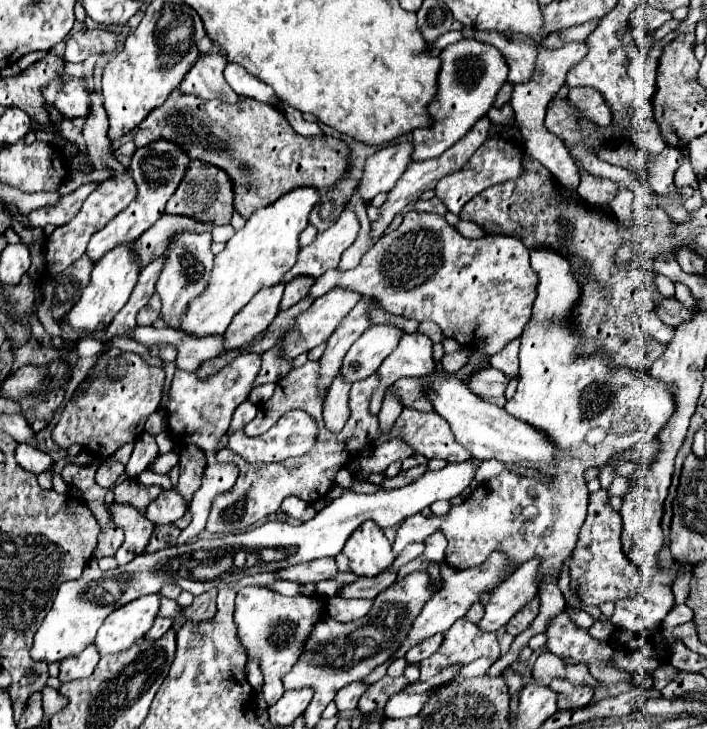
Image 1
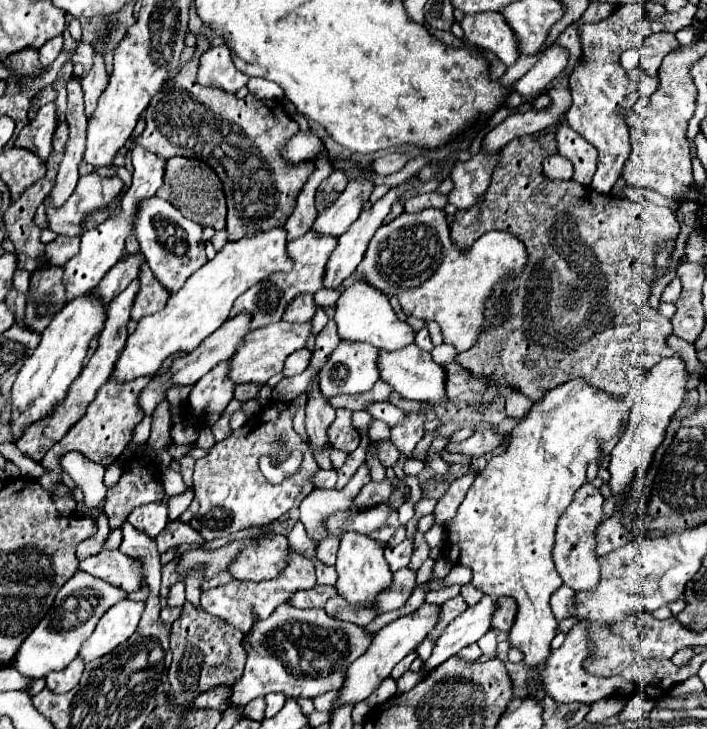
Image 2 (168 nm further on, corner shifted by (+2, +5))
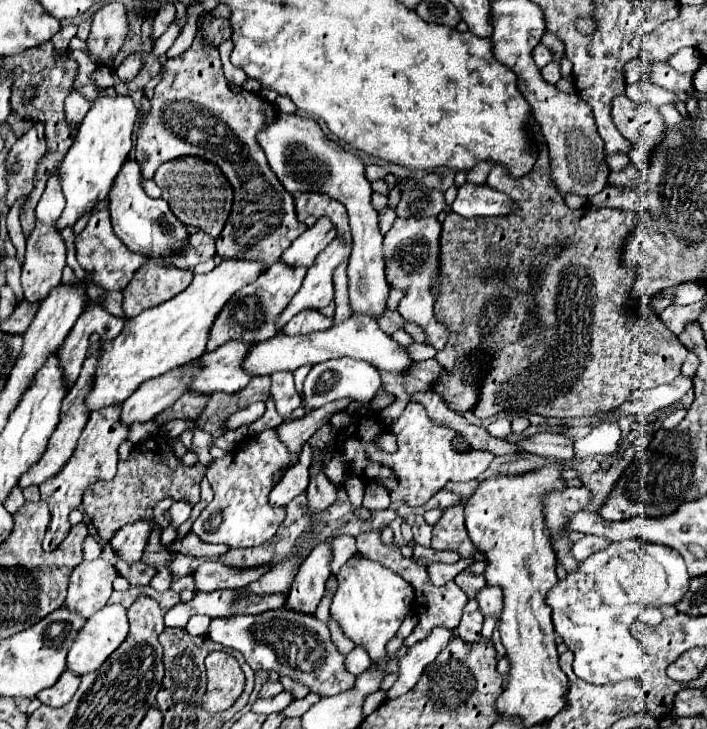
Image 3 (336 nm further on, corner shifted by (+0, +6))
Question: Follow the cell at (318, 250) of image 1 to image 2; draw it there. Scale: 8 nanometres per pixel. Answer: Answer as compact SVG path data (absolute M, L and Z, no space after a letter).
M312 232L288 242L286 252L288 252L290 260L294 262L292 270L290 272L272 272L268 278L250 286L242 296L236 298L230 318L246 312L250 316L250 330L264 328L272 322L280 322L286 306L294 298L298 298L300 294L314 294L316 290L320 290L320 278L324 276L324 262L328 260L332 246L336 246L336 238L320 238L318 234L312 234Z

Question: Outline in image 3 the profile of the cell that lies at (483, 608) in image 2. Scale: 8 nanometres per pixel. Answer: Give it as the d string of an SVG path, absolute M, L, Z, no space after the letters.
M438 627L426 639L410 647L408 655L400 659L400 677L394 683L394 687L386 693L386 697L400 697L408 693L422 677L422 671L426 669L426 665L430 665L434 657L438 657L438 653L446 649L446 645L450 643L450 639L454 639L454 635L456 635L454 629Z

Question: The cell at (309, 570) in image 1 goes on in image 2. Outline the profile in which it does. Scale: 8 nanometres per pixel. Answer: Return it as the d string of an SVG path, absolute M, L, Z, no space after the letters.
M268 534L258 544L244 546L240 554L228 564L228 572L242 582L262 582L276 578L278 572L284 570L284 562L288 560L286 546L288 540L284 536Z

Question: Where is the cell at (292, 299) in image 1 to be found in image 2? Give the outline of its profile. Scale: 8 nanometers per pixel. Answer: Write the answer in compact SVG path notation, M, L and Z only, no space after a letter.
M302 294L300 298L296 298L296 302L292 302L292 306L288 306L288 310L284 312L286 322L294 322L294 324L304 324L304 322L312 322L314 314L316 314L316 302L312 296Z

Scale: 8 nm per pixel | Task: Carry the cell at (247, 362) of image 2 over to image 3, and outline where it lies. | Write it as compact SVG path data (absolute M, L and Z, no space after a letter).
M228 341L226 345L218 347L216 351L204 353L202 363L204 371L192 381L190 391L196 393L214 393L214 391L224 391L224 393L234 393L244 389L252 375L242 369L242 361L246 361L246 353L254 347L256 343L246 343L246 341Z

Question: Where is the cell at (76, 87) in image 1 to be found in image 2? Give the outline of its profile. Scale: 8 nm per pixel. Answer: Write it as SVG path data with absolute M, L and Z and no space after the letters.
M50 102L36 112L34 120L30 120L28 124L28 130L20 130L14 146L30 150L40 158L40 162L46 162L52 150L54 130L56 130L56 104Z

